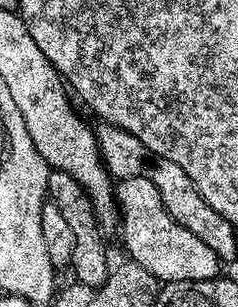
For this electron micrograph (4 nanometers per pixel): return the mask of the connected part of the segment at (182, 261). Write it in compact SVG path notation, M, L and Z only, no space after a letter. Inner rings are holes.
M127 177L115 185L119 210L119 234L125 240L128 260L146 269L158 282L206 281L222 272L221 258L187 227L179 227L165 209L159 187L146 177Z

